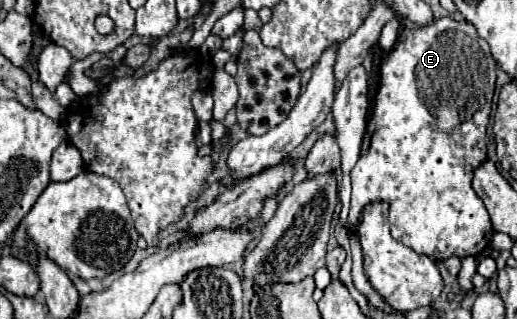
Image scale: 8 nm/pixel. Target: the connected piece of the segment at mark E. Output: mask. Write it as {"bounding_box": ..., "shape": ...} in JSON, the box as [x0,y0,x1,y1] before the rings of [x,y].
{"bounding_box":[349,18,497,260],"shape":[[[441,18],[435,20],[431,26],[423,26],[423,28],[415,28],[407,34],[405,40],[397,42],[393,46],[391,52],[385,54],[383,62],[381,62],[381,86],[377,90],[375,96],[375,108],[373,108],[373,116],[367,124],[367,132],[363,136],[363,146],[361,146],[361,158],[355,164],[353,172],[351,172],[351,180],[353,180],[353,196],[351,196],[351,208],[349,208],[349,228],[355,228],[359,224],[359,216],[361,210],[371,204],[371,202],[387,202],[389,204],[389,226],[391,226],[391,236],[399,242],[403,242],[405,246],[413,248],[419,254],[427,254],[433,260],[445,260],[447,256],[477,256],[481,250],[485,250],[491,242],[493,236],[493,228],[491,228],[491,220],[489,220],[489,212],[483,204],[483,200],[475,194],[475,190],[471,188],[471,178],[473,172],[479,164],[483,164],[487,160],[487,146],[485,146],[485,128],[489,122],[489,112],[491,112],[491,98],[493,98],[493,90],[495,90],[495,70],[497,64],[489,52],[489,44],[479,38],[479,34],[475,32],[473,24],[461,20],[453,20],[453,18]]]}

